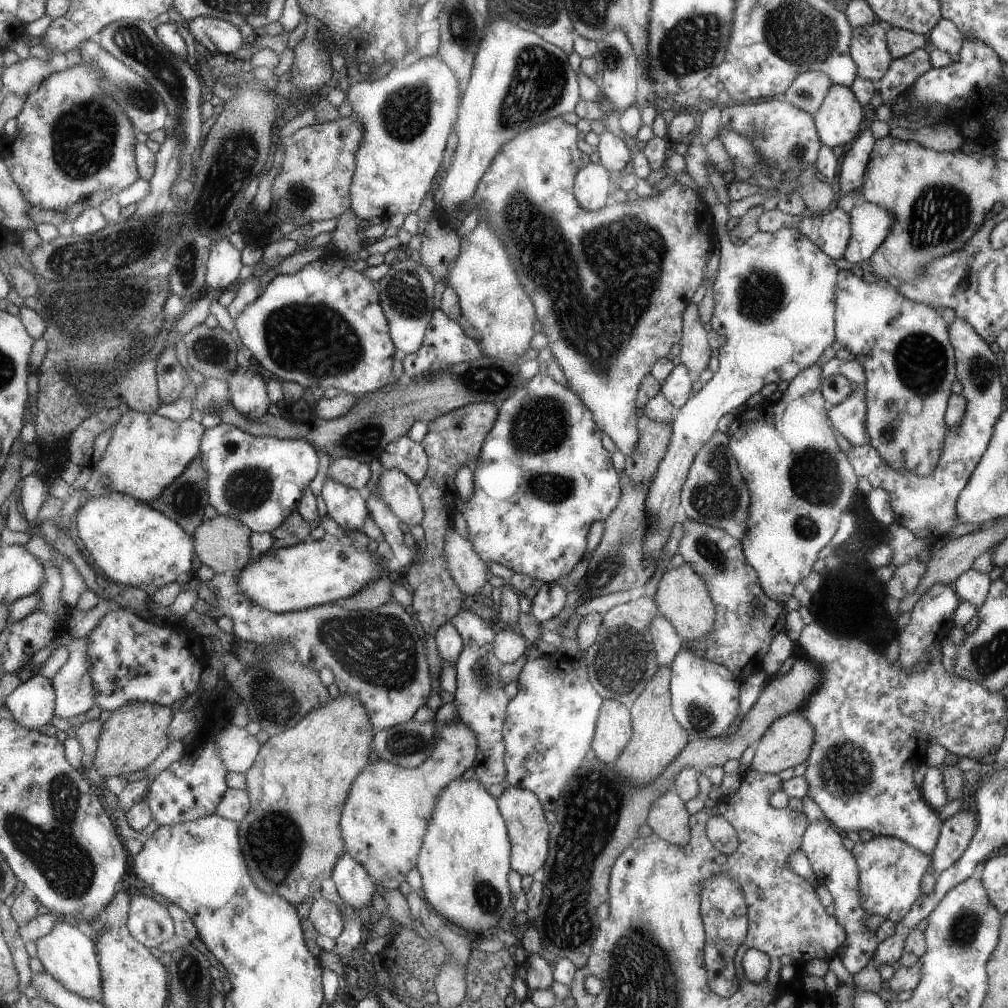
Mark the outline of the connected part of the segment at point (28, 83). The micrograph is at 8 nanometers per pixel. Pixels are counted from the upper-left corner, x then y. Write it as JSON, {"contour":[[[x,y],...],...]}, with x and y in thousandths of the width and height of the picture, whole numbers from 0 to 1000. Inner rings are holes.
{"contour":[[[29,56],[4,67],[2,73],[3,88],[9,93],[27,96],[32,88],[55,72],[53,63]]]}

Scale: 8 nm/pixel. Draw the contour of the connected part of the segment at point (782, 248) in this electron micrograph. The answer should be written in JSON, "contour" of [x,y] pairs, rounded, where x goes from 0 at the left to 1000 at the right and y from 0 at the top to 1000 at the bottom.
{"contour":[[[712,201],[706,203],[703,207],[703,214],[707,219],[707,223],[710,225],[711,233],[714,245],[713,245],[713,257],[711,269],[706,280],[706,290],[703,294],[708,301],[708,306],[704,314],[703,322],[704,325],[709,327],[713,333],[719,335],[718,341],[712,345],[709,352],[712,357],[711,367],[706,371],[706,374],[700,380],[696,380],[696,384],[690,389],[688,390],[680,401],[677,401],[673,408],[671,409],[671,414],[666,420],[667,425],[667,435],[666,439],[663,441],[662,448],[659,450],[658,456],[654,460],[654,464],[651,466],[650,472],[648,472],[646,478],[644,478],[642,492],[639,496],[639,506],[642,508],[643,513],[643,524],[640,525],[639,534],[637,538],[637,546],[644,555],[648,555],[648,560],[652,559],[652,556],[658,552],[658,544],[660,544],[660,538],[664,534],[664,528],[666,528],[666,522],[670,520],[670,512],[672,512],[672,502],[674,502],[674,484],[679,482],[678,478],[682,476],[683,464],[687,460],[688,453],[690,452],[690,448],[695,444],[695,441],[698,438],[701,438],[706,431],[710,428],[709,421],[713,417],[714,413],[724,409],[728,405],[731,405],[734,401],[742,401],[746,396],[751,394],[753,387],[759,381],[763,379],[775,379],[775,377],[785,378],[791,370],[794,370],[795,367],[801,366],[803,362],[806,362],[813,355],[813,352],[818,347],[818,344],[824,343],[826,341],[826,298],[829,298],[830,281],[828,280],[828,262],[822,253],[819,253],[817,249],[813,247],[806,239],[806,237],[801,236],[797,231],[789,227],[774,226],[766,231],[760,231],[757,229],[751,229],[749,232],[746,232],[743,236],[740,236],[737,239],[737,242],[734,244],[729,244],[724,236],[722,235],[722,230],[720,229],[720,220],[722,219],[721,206],[719,203]]]}

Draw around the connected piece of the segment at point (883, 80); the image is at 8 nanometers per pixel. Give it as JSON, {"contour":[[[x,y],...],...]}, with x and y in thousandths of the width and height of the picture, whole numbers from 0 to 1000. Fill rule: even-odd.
{"contour":[[[915,47],[885,59],[880,71],[869,81],[875,103],[884,107],[889,97],[900,92],[907,79],[924,66],[922,55]]]}

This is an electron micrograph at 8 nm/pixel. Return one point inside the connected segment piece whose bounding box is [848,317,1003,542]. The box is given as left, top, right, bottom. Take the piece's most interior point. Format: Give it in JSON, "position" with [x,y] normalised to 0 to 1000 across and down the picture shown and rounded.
{"position":[919,502]}

